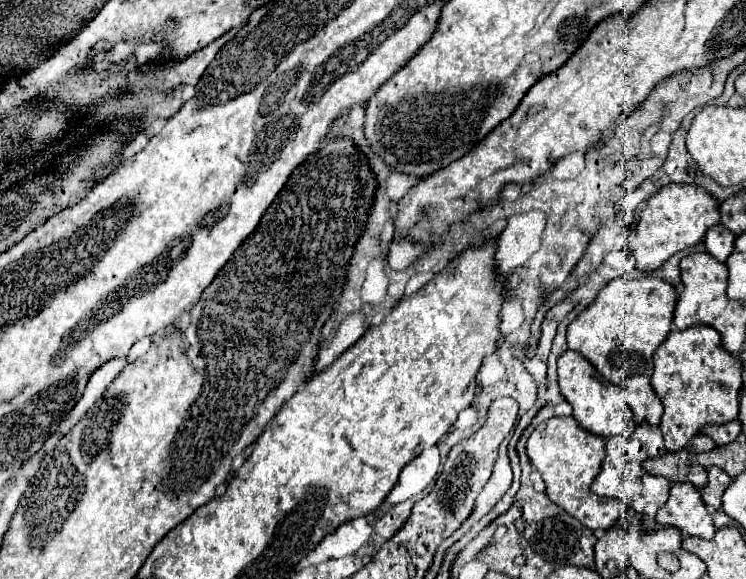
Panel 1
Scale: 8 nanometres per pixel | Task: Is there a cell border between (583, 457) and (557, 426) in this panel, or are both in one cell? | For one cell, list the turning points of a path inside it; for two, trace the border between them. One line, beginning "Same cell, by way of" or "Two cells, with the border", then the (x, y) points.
Same cell, by way of (567, 439)

